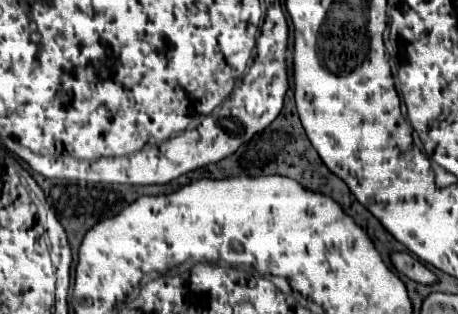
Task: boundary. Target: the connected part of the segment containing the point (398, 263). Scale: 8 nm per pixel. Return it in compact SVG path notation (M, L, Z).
M395 252L391 256L391 262L393 266L397 268L397 272L405 274L407 278L415 280L415 282L421 282L421 284L435 284L439 278L423 264L419 262L417 258L413 258L411 254L405 254L405 252Z

